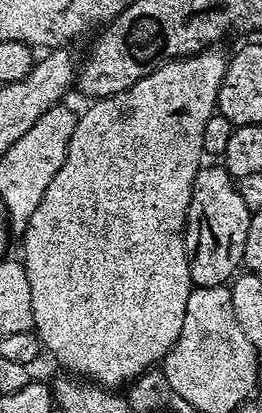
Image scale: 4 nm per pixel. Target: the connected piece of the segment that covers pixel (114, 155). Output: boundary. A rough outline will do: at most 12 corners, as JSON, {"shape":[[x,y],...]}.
{"shape":[[228,57],[99,97],[21,230],[33,332],[129,386],[180,339]]}

